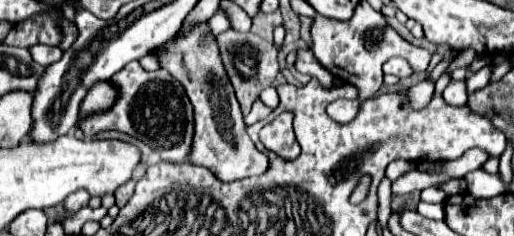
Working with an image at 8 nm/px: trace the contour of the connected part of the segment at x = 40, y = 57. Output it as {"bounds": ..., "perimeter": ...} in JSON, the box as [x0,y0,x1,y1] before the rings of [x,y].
{"bounds":[29,45,61,67],"perimeter":[[[33,45],[33,47],[29,47],[29,51],[31,51],[33,61],[39,63],[39,65],[43,65],[43,67],[47,67],[53,61],[61,59],[61,49],[49,47],[49,45]]]}

